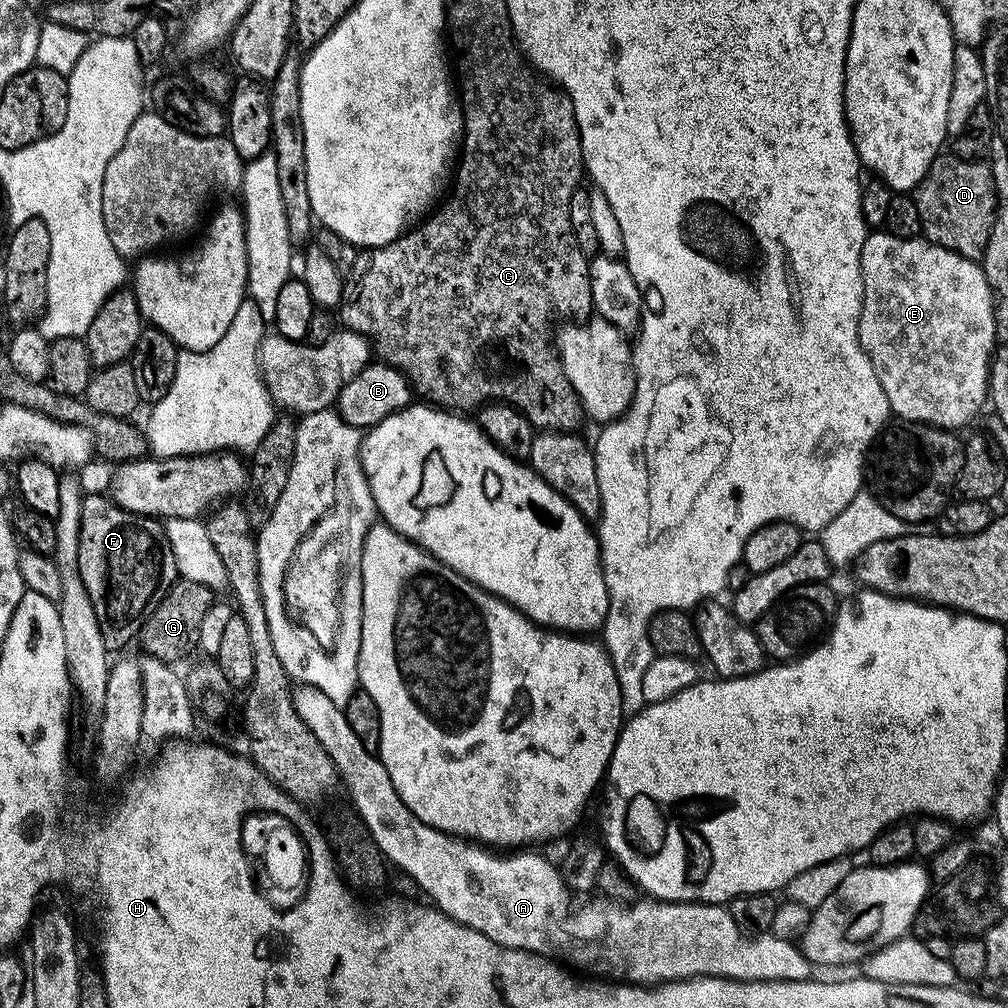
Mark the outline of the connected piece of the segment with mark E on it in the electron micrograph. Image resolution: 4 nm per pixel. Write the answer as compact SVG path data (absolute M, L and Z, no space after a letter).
M873 231L862 246L862 310L858 318L858 338L862 350L870 358L874 370L878 374L878 382L882 382L882 390L886 390L888 407L893 413L901 416L901 421L915 422L917 424L935 424L937 428L960 430L963 424L968 424L980 412L980 407L986 404L990 393L988 390L988 370L992 363L993 355L998 347L996 335L996 307L992 305L992 291L986 282L983 267L975 260L962 258L956 252L946 250L929 240L917 238L907 240L891 236L886 231Z

